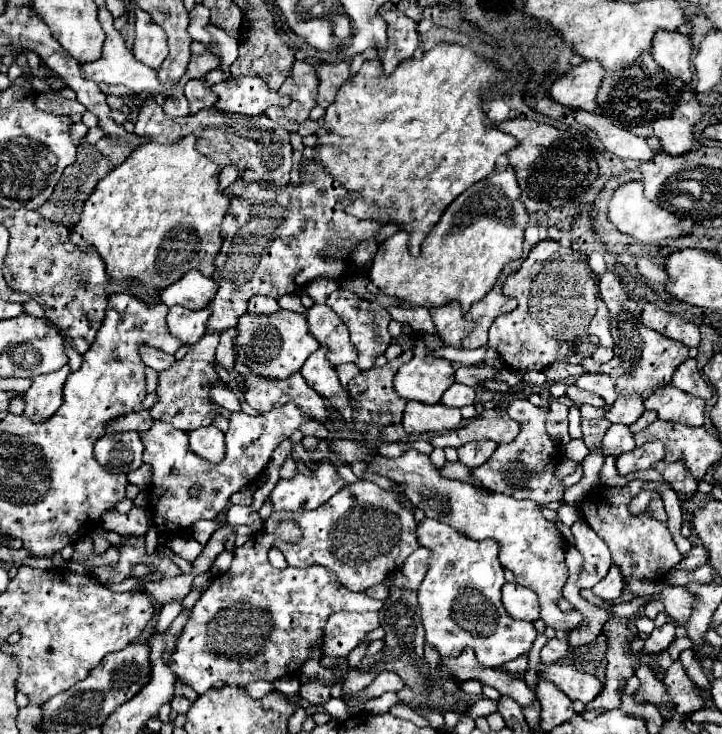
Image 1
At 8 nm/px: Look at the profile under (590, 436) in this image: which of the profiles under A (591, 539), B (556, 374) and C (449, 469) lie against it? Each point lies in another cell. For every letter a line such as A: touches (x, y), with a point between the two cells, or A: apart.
A: apart
B: apart
C: apart

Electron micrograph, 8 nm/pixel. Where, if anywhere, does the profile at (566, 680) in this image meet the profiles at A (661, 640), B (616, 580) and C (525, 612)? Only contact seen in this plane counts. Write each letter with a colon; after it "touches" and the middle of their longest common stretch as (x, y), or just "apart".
A: apart
B: apart
C: apart

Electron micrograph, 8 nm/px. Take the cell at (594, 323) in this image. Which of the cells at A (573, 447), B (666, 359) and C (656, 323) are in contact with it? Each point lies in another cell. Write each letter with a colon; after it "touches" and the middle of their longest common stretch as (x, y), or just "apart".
A: apart
B: touches (607, 316)
C: apart

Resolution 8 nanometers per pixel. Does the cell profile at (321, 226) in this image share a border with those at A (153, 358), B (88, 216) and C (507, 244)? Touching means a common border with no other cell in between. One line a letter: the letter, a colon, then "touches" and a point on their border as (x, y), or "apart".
A: apart
B: touches (220, 232)
C: touches (374, 256)

